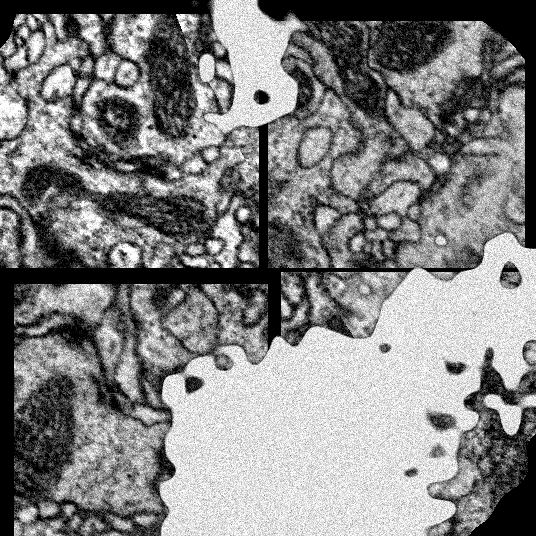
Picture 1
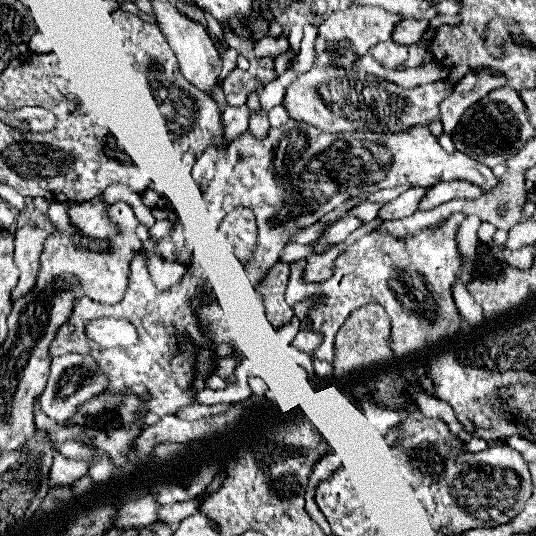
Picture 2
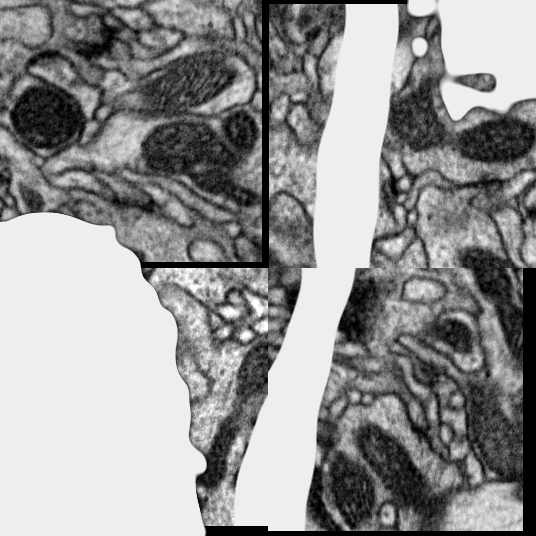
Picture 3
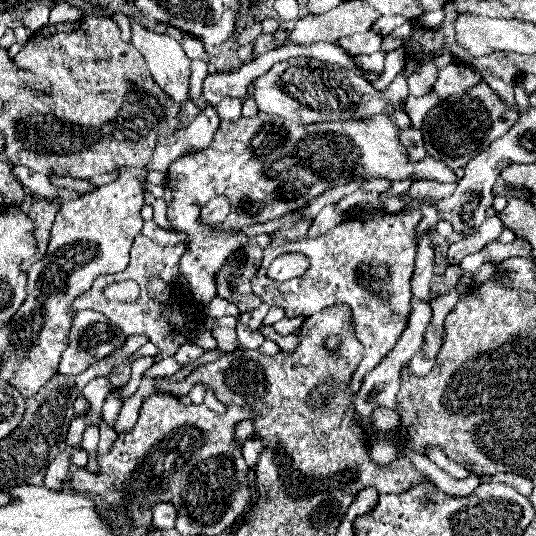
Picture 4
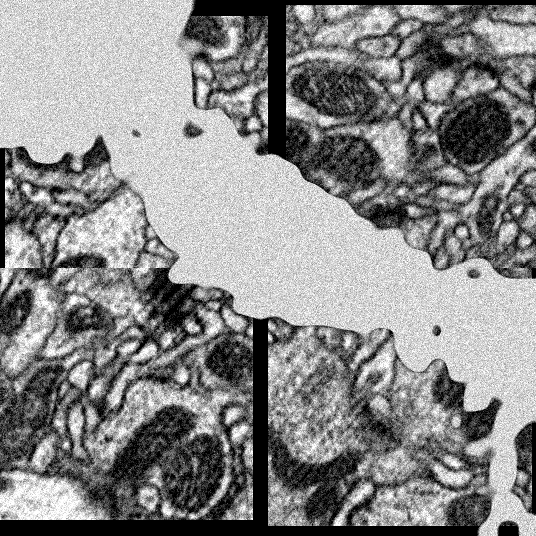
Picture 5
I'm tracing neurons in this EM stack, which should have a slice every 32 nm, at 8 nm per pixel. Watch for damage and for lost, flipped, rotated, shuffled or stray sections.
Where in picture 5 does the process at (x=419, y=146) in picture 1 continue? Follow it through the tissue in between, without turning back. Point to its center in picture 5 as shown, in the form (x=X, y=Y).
(x=46, y=228)

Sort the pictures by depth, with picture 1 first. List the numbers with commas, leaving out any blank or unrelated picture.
1, 2, 3, 4, 5

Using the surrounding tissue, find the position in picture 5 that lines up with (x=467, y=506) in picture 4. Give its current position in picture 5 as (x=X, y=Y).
(x=462, y=496)

